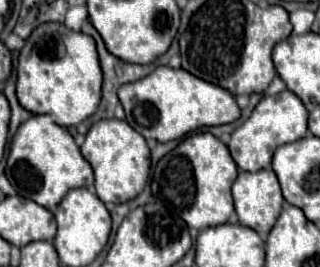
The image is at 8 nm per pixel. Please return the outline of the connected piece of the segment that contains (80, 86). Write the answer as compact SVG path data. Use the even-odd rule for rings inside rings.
M42 23L32 31L32 35L26 39L26 45L20 51L18 59L18 101L24 109L36 115L52 115L54 123L62 127L72 127L88 119L90 115L96 113L100 97L102 97L102 69L98 61L98 51L96 51L96 41L90 35L76 33L64 23Z

